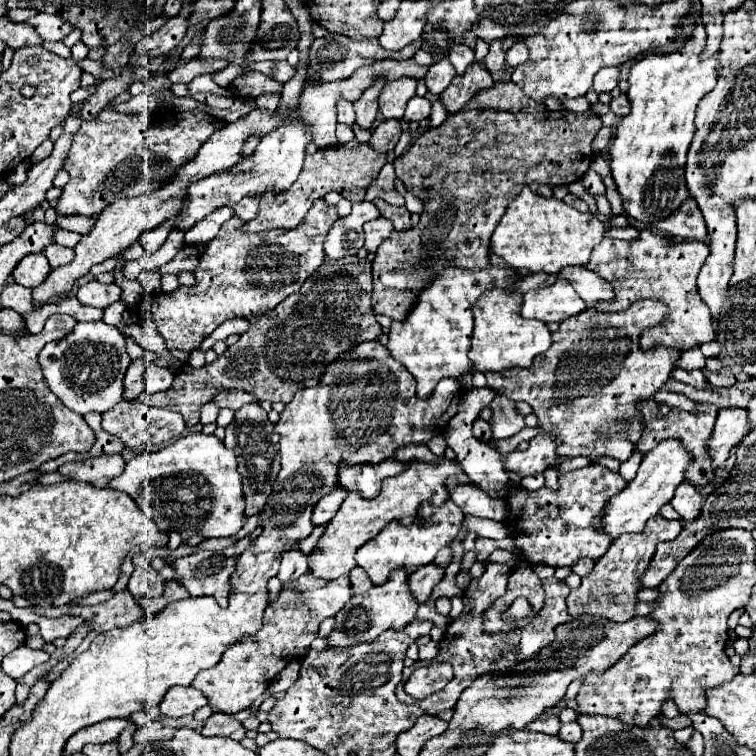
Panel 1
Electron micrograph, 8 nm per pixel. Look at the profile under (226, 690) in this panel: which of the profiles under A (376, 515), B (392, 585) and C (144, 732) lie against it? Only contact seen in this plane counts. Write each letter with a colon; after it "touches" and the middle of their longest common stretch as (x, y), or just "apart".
A: touches (323, 578)
B: touches (344, 604)
C: apart

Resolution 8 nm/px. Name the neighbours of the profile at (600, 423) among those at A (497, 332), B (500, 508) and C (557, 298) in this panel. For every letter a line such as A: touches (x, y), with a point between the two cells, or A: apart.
A: touches (531, 361)
B: apart
C: touches (573, 315)

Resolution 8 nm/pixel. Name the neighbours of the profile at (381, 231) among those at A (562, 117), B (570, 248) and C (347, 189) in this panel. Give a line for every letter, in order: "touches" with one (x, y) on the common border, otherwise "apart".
A: touches (388, 236)
B: apart
C: apart

